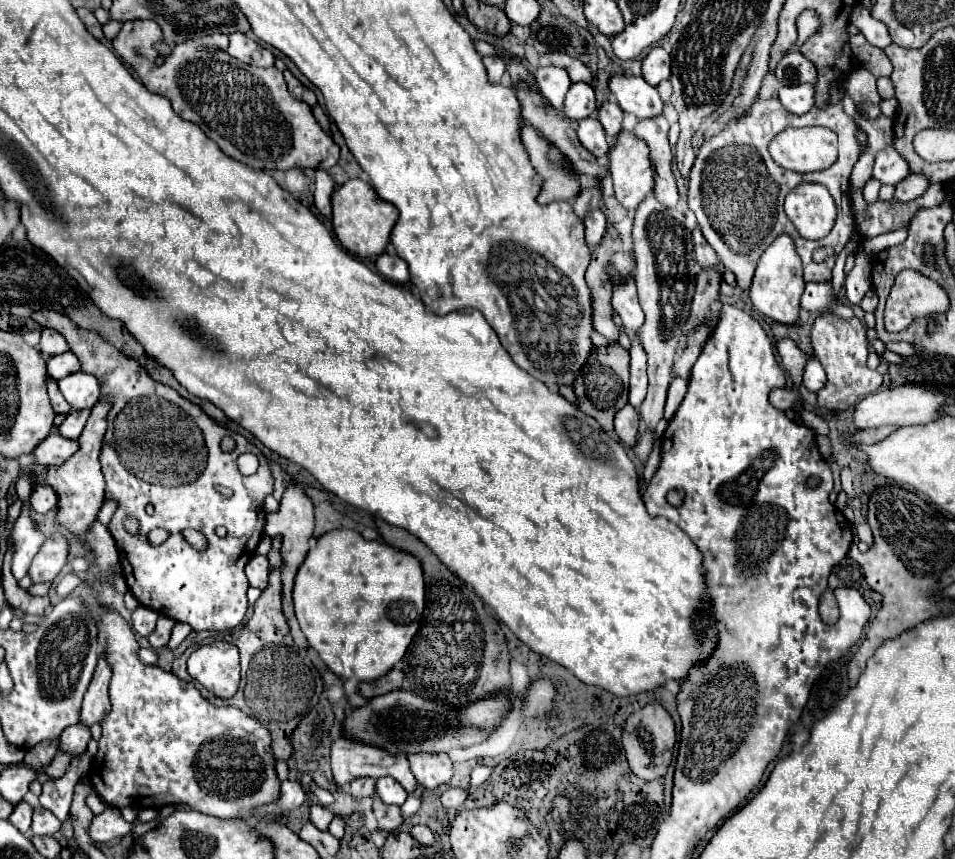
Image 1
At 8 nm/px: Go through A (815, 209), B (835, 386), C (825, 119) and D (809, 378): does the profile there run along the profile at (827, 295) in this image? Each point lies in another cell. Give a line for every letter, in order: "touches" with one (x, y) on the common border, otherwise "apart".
A: apart
B: touches (836, 317)
C: touches (818, 281)
D: apart

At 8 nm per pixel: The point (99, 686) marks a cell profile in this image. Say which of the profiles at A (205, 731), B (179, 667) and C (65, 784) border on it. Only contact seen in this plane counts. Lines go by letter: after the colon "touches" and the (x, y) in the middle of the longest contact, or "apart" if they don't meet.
A: touches (108, 686)
B: apart
C: apart

